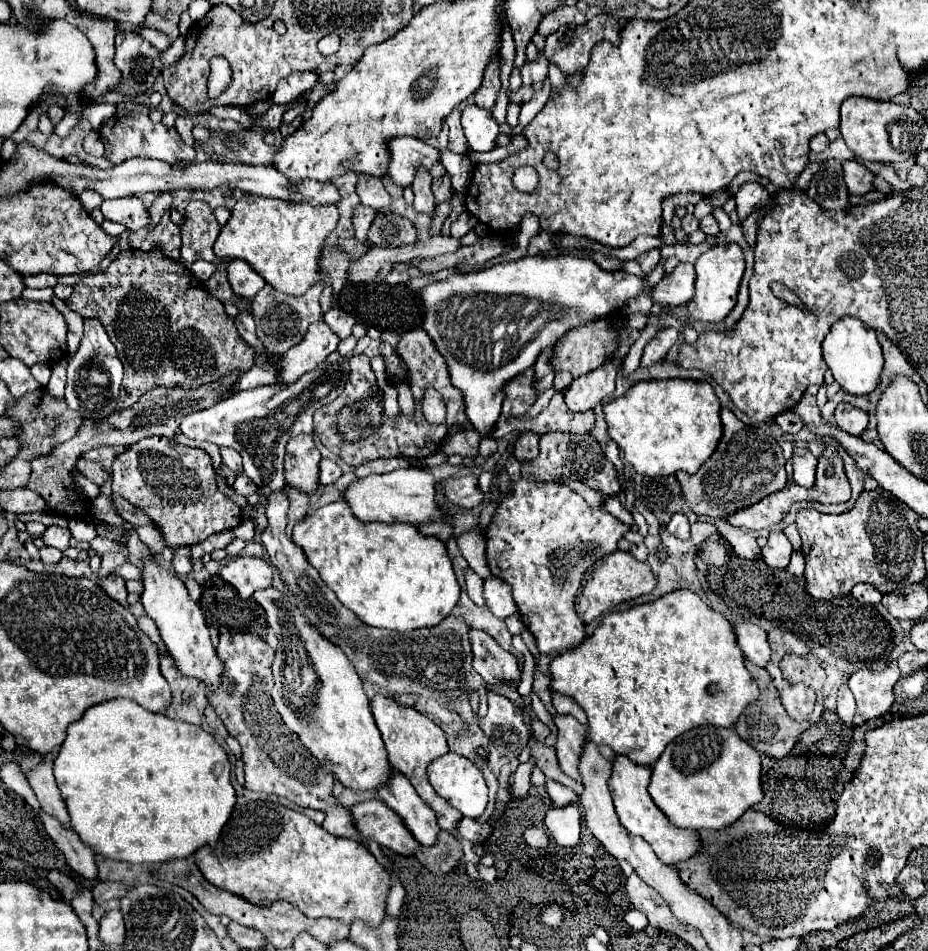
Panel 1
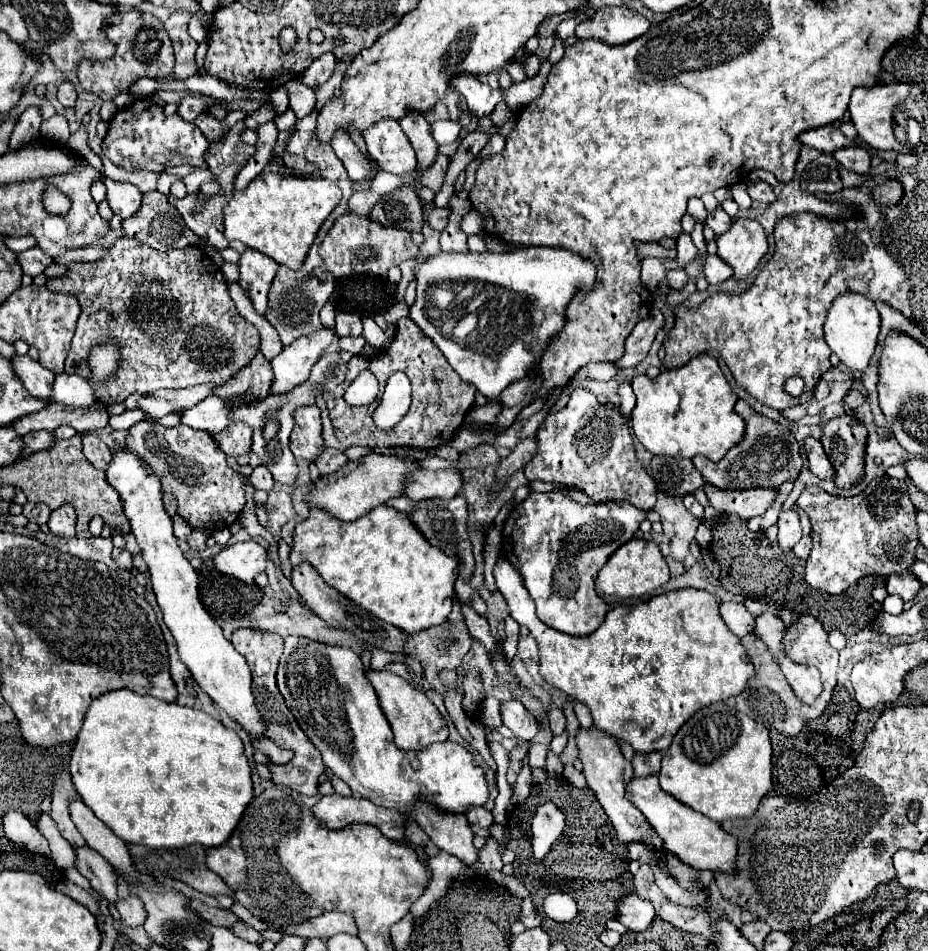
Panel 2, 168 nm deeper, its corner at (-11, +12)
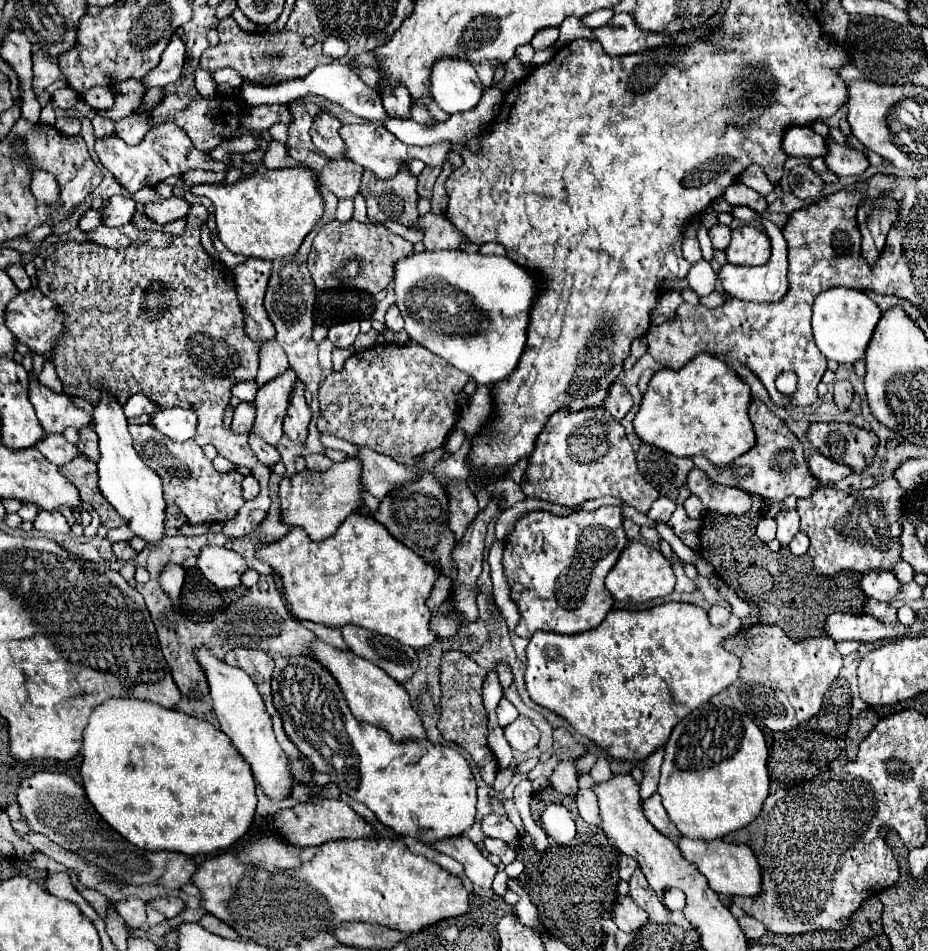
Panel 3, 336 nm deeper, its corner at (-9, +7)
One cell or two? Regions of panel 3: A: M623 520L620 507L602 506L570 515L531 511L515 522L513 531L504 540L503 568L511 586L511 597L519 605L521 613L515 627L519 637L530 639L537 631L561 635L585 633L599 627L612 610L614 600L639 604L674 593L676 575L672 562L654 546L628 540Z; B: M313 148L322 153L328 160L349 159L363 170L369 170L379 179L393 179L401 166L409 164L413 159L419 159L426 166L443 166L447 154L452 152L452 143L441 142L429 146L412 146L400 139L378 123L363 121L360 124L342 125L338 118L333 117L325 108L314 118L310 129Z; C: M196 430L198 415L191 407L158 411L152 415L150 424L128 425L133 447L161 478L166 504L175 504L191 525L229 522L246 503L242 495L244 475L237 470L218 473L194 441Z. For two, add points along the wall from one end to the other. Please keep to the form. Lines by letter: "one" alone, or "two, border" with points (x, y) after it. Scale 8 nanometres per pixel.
A: two, border (628, 540), (616, 561), (605, 575), (603, 582), (604, 587), (613, 600)
B: two, border (342, 125), (339, 129), (339, 134), (344, 141), (346, 157)
C: two, border (150, 424), (175, 440), (181, 441), (190, 437), (193, 438)

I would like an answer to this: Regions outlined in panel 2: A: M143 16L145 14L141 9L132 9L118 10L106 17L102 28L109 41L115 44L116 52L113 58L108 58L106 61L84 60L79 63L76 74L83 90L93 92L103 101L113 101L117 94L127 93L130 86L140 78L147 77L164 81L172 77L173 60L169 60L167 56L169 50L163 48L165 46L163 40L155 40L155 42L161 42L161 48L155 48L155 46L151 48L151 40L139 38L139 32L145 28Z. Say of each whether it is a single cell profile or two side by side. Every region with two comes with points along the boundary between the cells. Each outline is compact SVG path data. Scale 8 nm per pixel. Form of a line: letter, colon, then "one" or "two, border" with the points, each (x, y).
A: one

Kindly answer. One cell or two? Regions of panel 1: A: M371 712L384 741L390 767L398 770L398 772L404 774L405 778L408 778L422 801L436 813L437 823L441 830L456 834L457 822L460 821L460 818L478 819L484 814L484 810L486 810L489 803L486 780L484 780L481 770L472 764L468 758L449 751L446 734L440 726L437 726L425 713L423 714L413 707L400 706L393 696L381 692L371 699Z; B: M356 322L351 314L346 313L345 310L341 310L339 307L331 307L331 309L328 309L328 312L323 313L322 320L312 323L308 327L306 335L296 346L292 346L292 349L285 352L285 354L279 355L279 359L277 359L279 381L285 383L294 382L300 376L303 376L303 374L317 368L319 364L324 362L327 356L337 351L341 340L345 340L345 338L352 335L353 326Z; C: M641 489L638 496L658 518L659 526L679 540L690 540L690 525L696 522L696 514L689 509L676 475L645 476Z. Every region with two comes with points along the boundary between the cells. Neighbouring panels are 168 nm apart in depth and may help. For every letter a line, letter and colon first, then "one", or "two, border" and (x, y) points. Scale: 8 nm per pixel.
A: two, border (448, 750), (427, 766), (427, 777), (432, 788), (463, 816)
B: two, border (323, 319), (331, 330), (340, 341)
C: two, border (691, 523), (682, 513), (678, 512), (667, 522), (664, 528)

